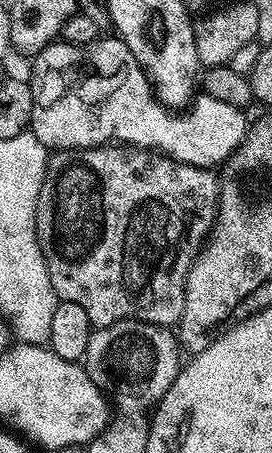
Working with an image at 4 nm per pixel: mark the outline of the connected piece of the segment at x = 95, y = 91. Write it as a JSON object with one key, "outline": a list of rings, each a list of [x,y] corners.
{"outline":[[[102,36],[86,45],[55,40],[37,51],[32,61],[34,67],[30,70],[28,85],[34,103],[28,130],[51,151],[86,150],[89,146],[115,142],[158,151],[189,166],[218,168],[241,144],[248,129],[248,118],[242,115],[245,113],[239,107],[228,104],[225,98],[213,98],[207,93],[195,97],[192,108],[179,113],[182,114],[179,118],[173,118],[170,115],[173,113],[158,101],[150,79],[136,56],[132,56],[132,52],[117,36]]]}

